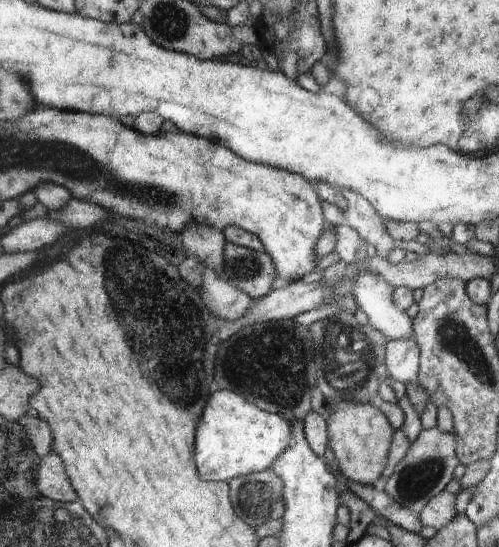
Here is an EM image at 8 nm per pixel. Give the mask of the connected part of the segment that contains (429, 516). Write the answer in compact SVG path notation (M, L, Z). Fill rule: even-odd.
M444 490L431 498L418 516L423 526L429 526L439 531L450 525L456 516L456 495Z

